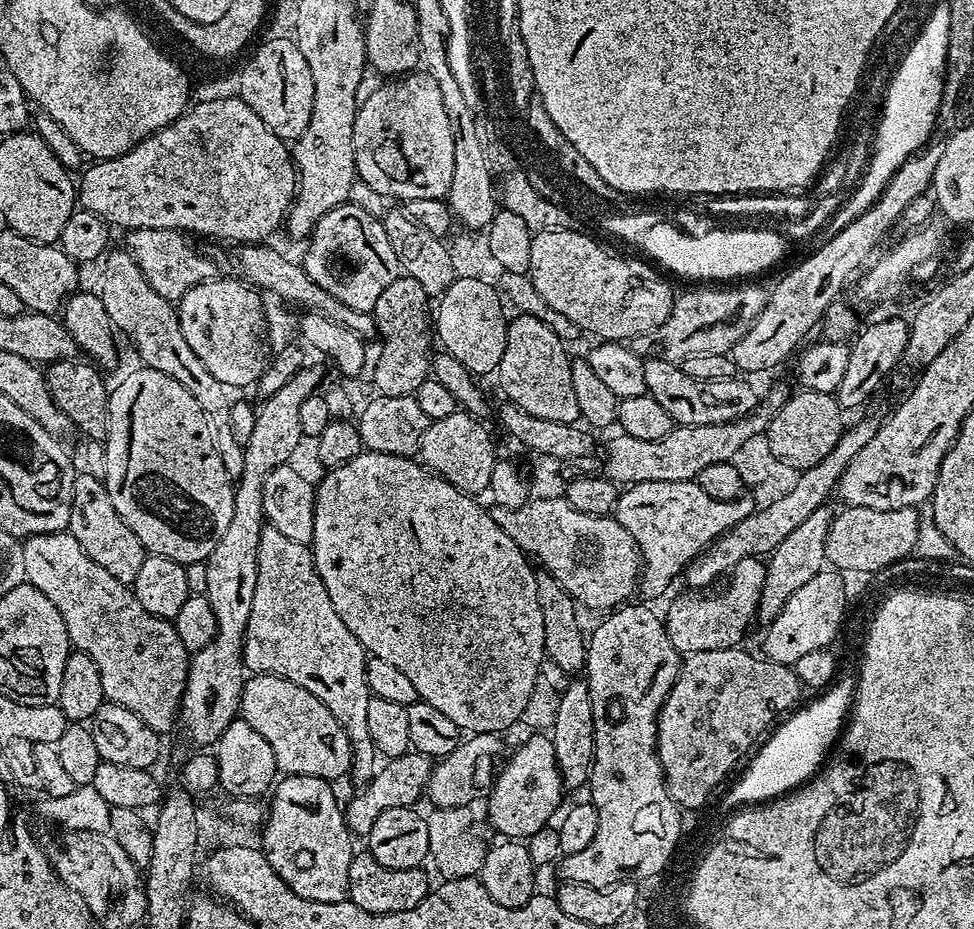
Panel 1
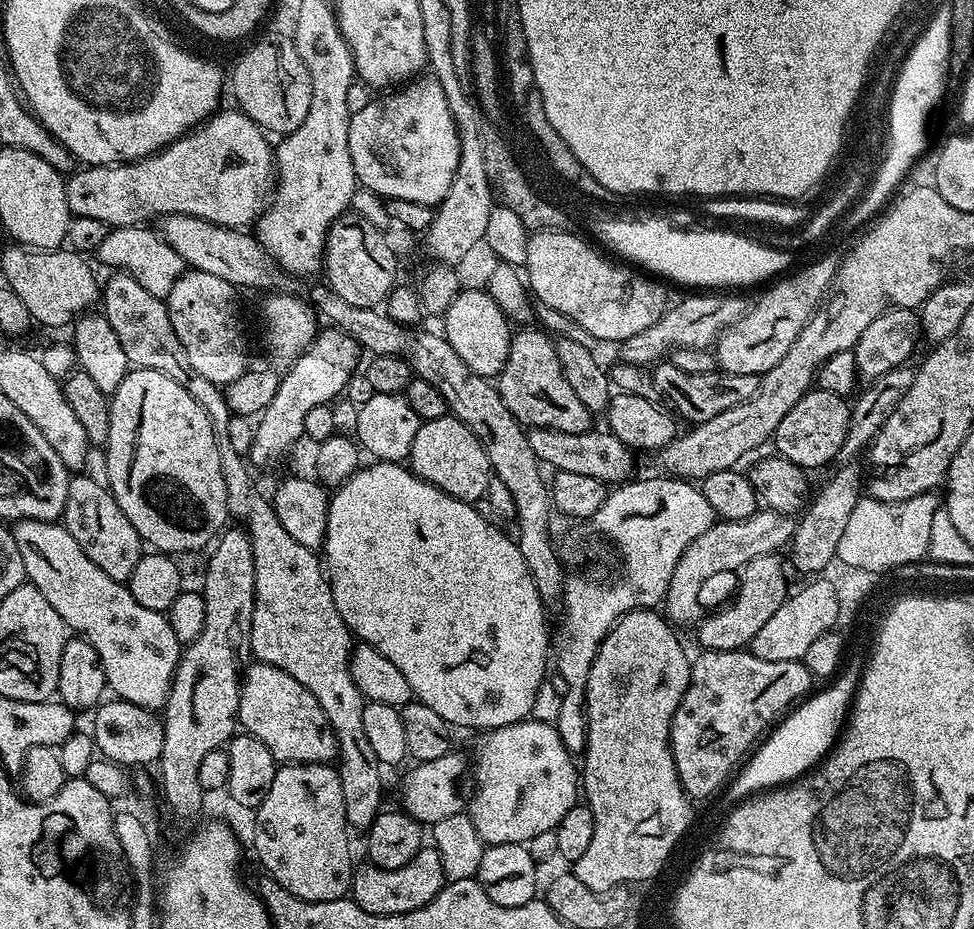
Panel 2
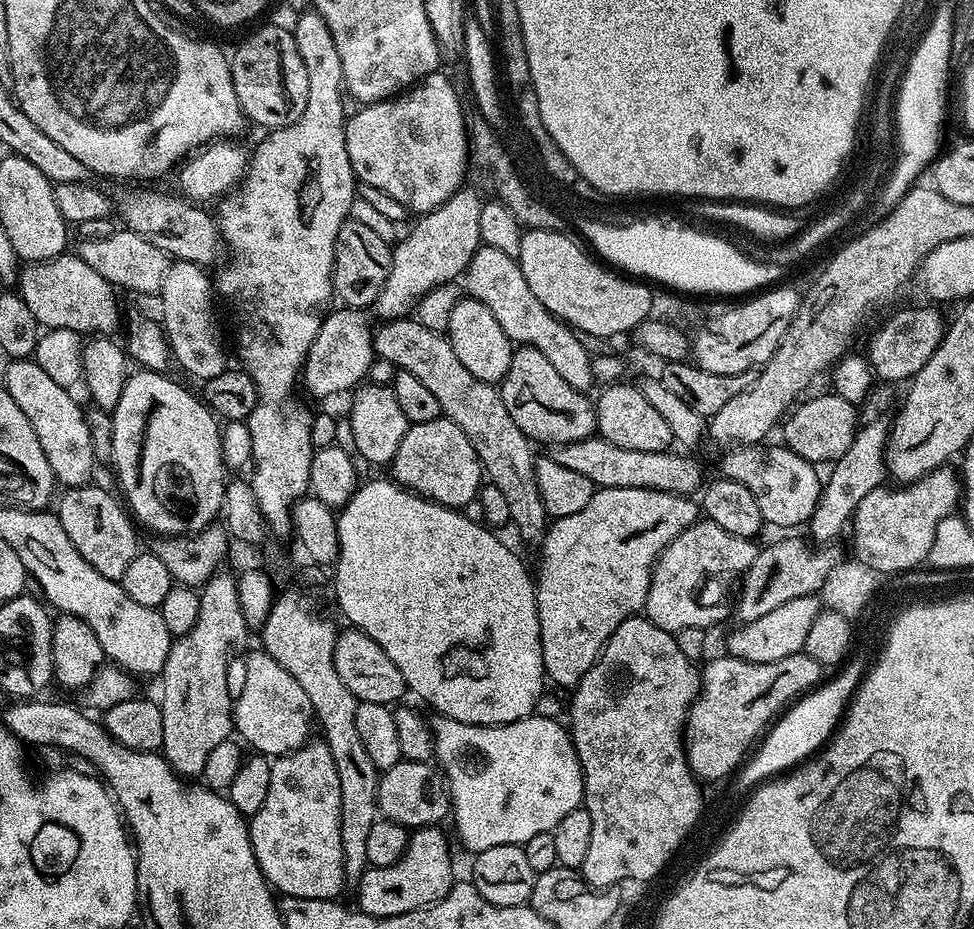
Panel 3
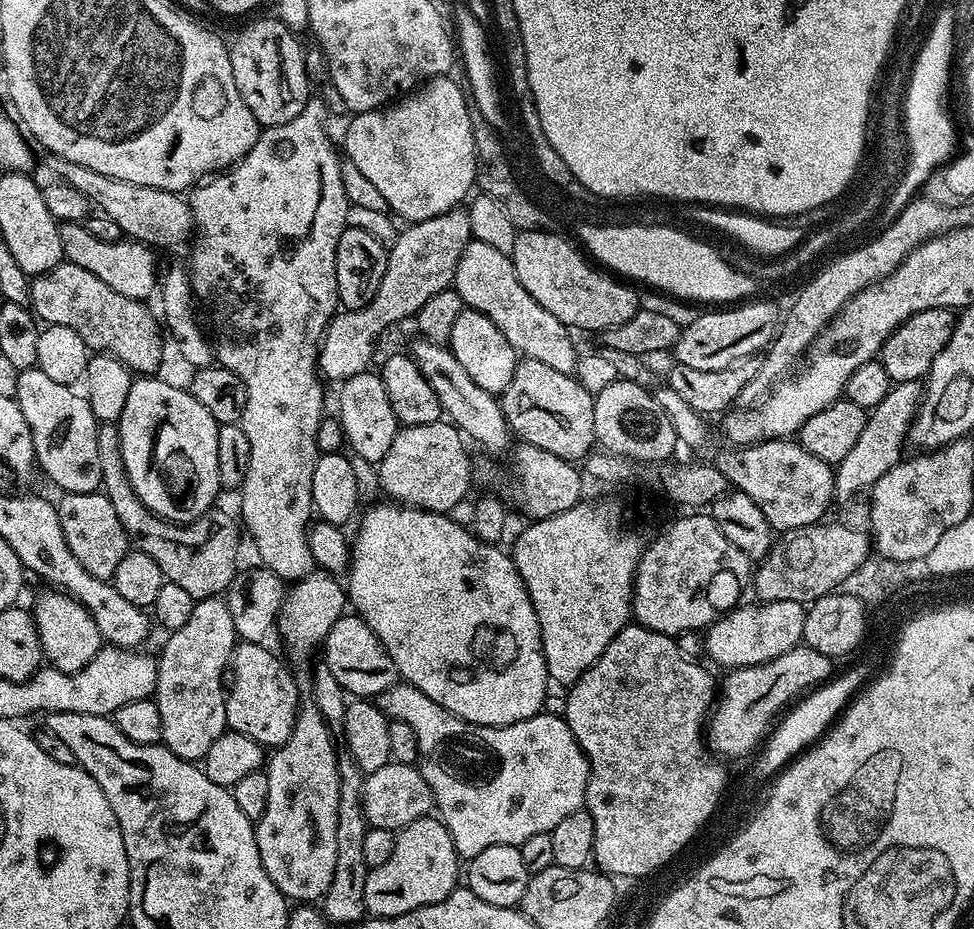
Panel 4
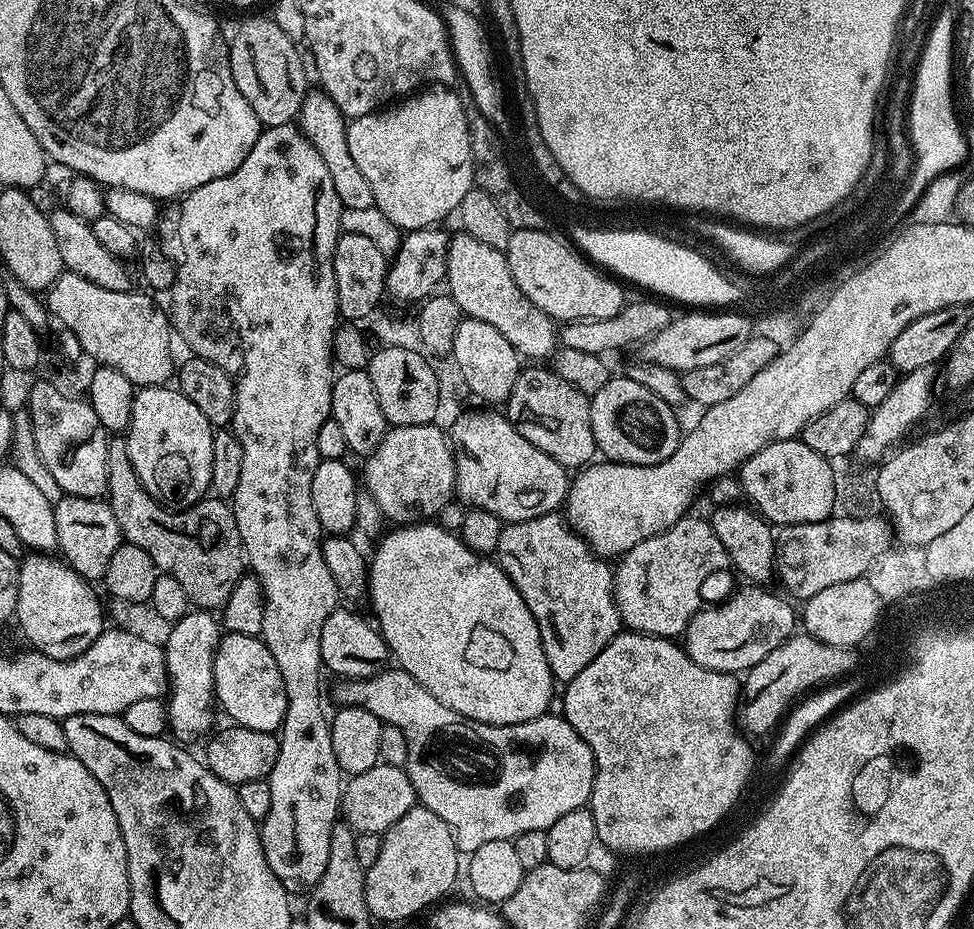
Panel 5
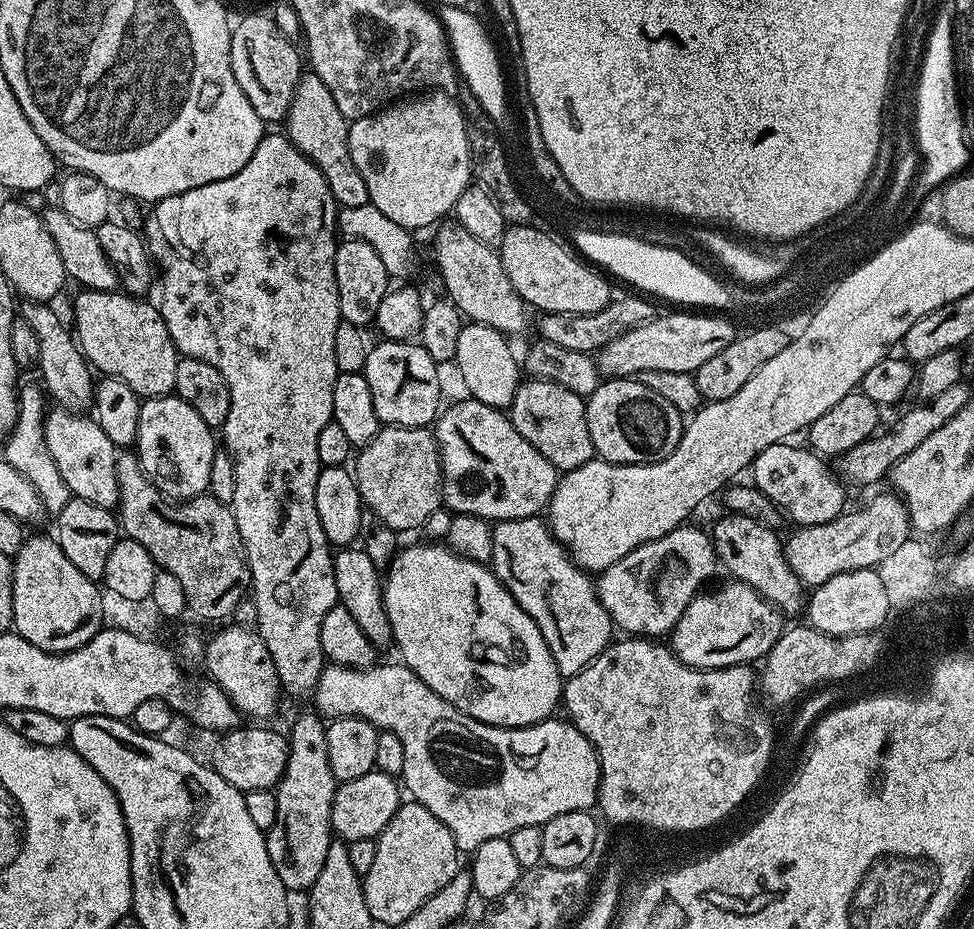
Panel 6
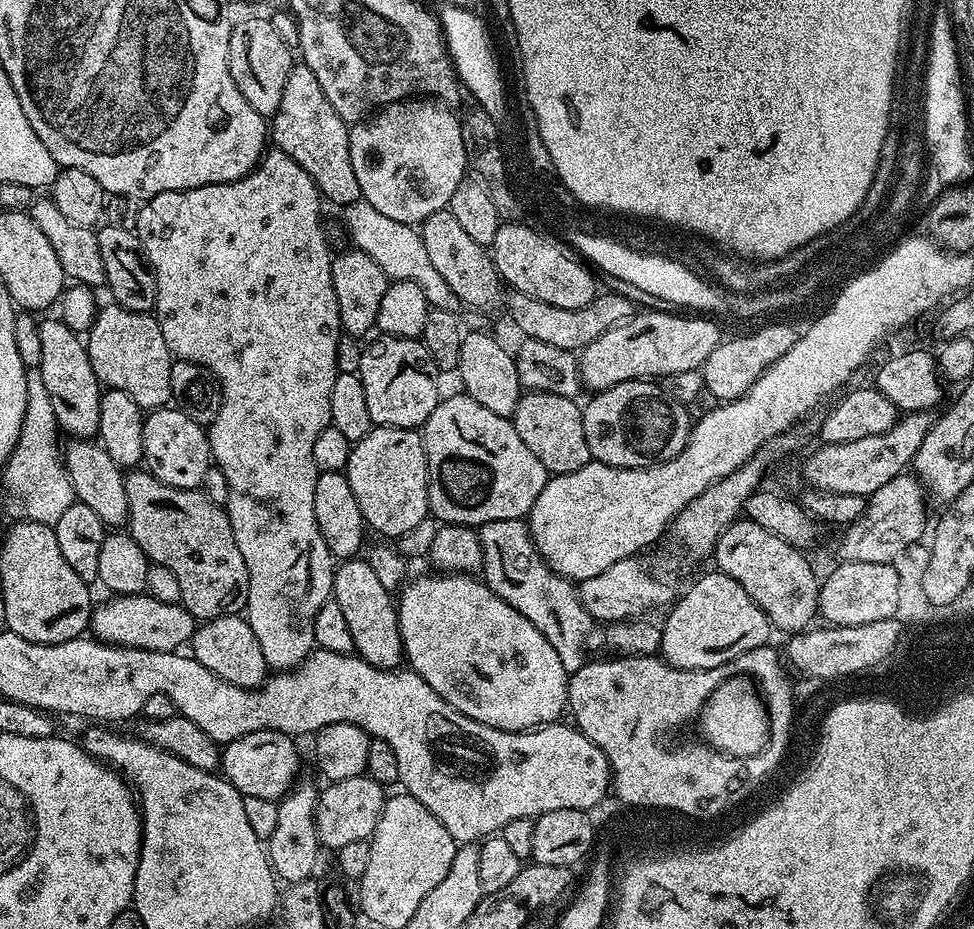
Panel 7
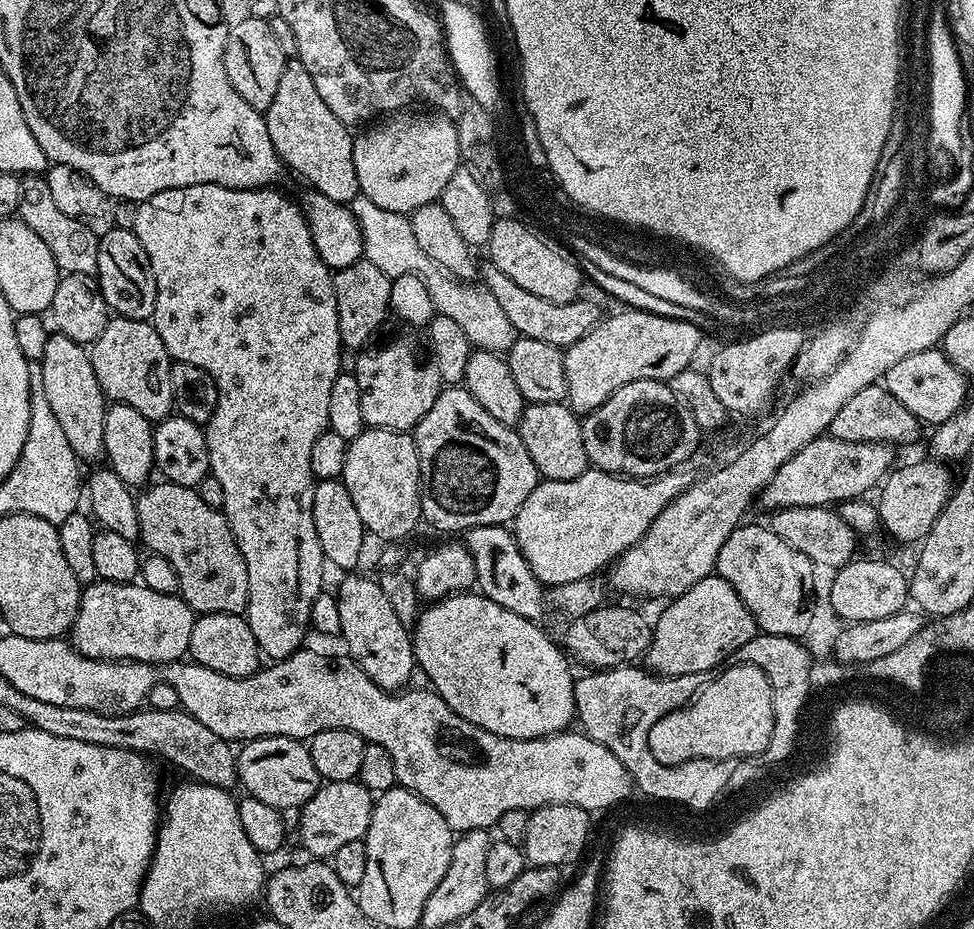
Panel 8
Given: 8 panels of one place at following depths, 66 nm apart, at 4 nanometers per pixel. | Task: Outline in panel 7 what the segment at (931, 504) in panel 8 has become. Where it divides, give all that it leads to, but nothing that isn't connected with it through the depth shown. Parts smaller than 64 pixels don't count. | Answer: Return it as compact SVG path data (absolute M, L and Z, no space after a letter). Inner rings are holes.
M905 474L890 478L886 486L874 490L874 494L867 497L863 514L841 531L844 533L840 536L839 559L879 564L895 561L895 556L902 555L911 544L918 543L923 536L925 539L929 524L924 500L926 501L924 485L915 475ZM924 527L926 527L925 532Z

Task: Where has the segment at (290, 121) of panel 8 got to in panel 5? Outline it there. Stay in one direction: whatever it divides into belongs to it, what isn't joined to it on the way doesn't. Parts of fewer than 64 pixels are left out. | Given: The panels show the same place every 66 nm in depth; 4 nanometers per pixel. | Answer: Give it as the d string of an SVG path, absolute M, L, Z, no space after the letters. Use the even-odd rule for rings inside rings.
M312 90L304 97L300 107L298 127L305 138L318 150L318 154L322 154L322 162L326 162L326 167L330 170L330 178L338 190L341 205L354 210L373 207L374 194L370 190L370 182L362 178L362 170L358 170L358 166L354 166L354 158L350 158L350 146L346 142L348 133L346 118L338 110L336 103L329 98L327 92Z

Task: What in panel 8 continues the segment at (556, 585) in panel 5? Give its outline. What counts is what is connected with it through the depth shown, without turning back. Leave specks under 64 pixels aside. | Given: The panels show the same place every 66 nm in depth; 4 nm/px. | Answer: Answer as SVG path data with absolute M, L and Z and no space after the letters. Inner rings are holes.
M505 525L469 528L463 533L462 543L467 546L474 558L476 582L482 595L498 602L498 606L506 606L506 610L514 610L514 614L522 618L543 621L544 602L546 606L545 585L541 584L534 570L530 570L515 535Z

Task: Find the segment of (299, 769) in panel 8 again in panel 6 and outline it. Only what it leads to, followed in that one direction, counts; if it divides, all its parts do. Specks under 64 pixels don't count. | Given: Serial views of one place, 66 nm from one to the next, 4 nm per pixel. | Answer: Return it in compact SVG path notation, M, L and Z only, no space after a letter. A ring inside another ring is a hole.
M237 726L219 737L220 740L212 748L212 760L210 766L230 786L234 786L239 792L250 790L275 789L279 784L282 774L286 770L288 761L288 738L282 731L275 732L268 726L256 726L260 728L244 728Z

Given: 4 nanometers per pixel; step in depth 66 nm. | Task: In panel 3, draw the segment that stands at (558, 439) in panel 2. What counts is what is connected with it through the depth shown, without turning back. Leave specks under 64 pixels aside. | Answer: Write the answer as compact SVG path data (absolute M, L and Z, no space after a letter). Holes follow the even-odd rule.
M593 434L586 440L557 444L551 449L550 455L558 466L566 466L566 470L574 470L590 478L597 488L650 488L680 495L693 495L701 489L704 482L699 464L692 458L672 453L646 450L626 450L614 446L614 442Z

